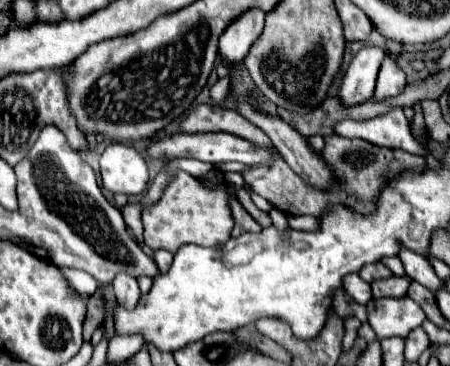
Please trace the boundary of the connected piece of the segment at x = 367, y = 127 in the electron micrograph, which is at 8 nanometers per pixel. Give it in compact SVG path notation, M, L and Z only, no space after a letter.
M401 106L391 108L383 116L375 116L371 120L341 120L333 128L337 136L345 138L361 138L367 142L373 142L375 146L385 148L401 148L405 152L423 156L425 148L417 144L417 140L409 132L409 120L403 114Z

